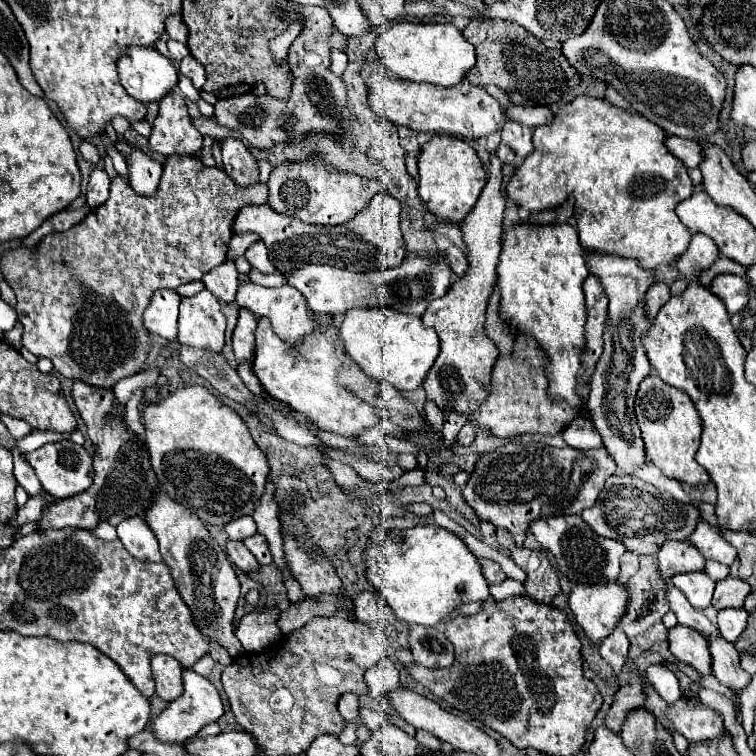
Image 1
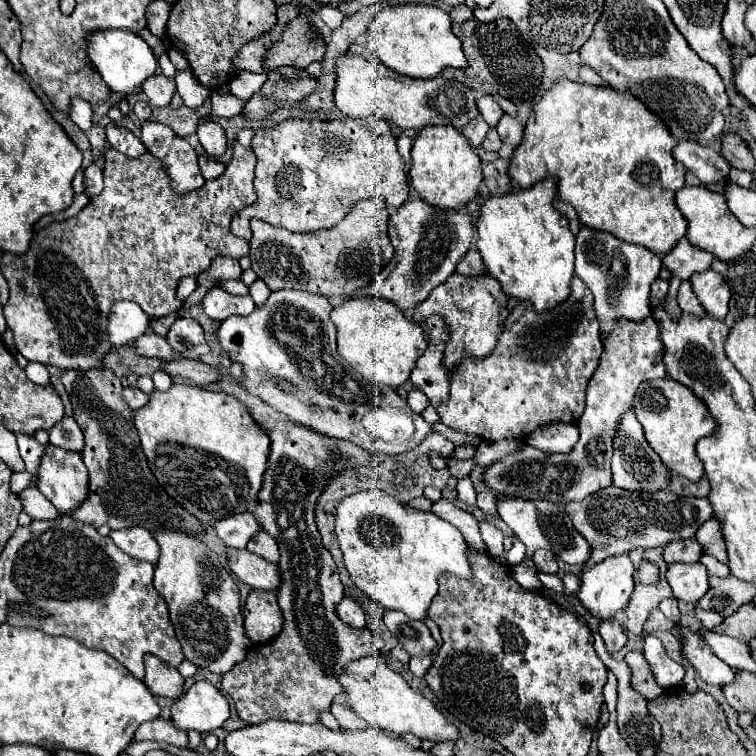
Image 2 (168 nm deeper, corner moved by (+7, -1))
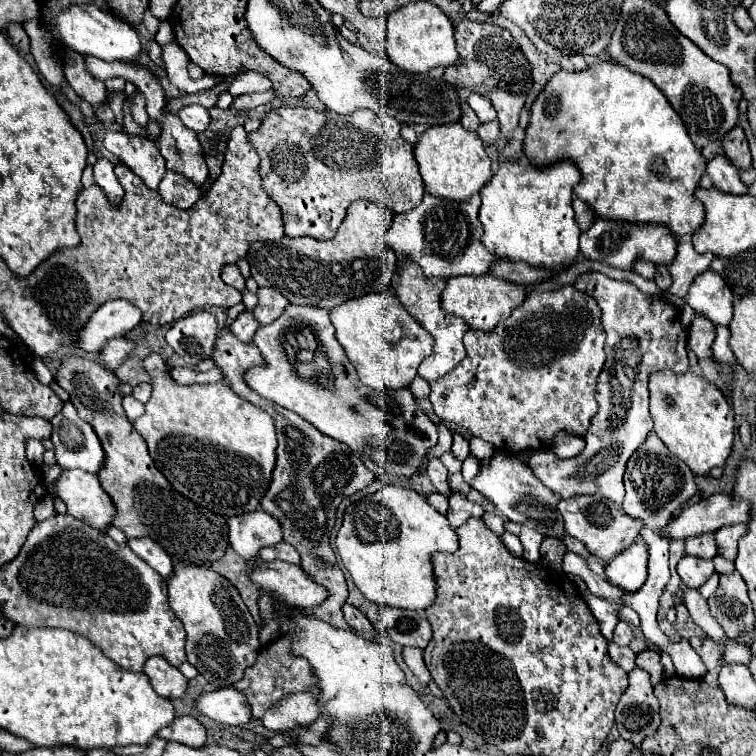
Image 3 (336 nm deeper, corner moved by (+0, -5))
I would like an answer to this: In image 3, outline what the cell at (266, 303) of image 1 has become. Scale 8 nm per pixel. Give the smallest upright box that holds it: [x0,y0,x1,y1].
[245,304,437,480]

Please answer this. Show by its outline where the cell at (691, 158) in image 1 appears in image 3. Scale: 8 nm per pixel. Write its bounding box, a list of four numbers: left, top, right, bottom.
[705,156,747,194]

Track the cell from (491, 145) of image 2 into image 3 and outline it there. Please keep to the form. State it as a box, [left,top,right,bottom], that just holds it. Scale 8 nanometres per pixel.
[477,120,501,144]

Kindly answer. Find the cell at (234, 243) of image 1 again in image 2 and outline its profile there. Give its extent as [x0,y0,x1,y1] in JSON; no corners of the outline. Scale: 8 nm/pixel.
[230,116,410,241]

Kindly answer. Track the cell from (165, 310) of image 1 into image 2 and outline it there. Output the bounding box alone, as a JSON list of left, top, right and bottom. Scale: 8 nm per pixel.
[106,300,150,346]

